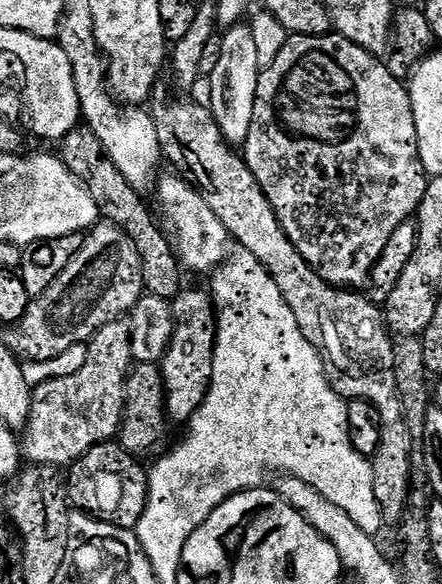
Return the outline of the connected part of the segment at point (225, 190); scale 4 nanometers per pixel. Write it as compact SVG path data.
M191 99L185 101L172 101L169 105L160 105L151 110L152 118L158 127L158 143L160 152L172 165L176 165L175 172L183 177L189 185L193 185L206 199L206 204L218 219L222 219L222 227L226 227L229 238L236 241L241 250L247 251L258 259L258 263L278 283L278 291L282 291L282 299L286 299L286 307L294 311L294 319L298 319L298 327L302 335L319 351L324 358L324 374L328 382L332 384L339 397L348 401L368 401L378 411L380 426L382 427L382 439L378 443L378 451L370 458L372 474L374 475L374 499L378 499L378 507L382 511L385 522L396 523L405 516L410 505L412 492L412 451L414 442L410 435L410 427L404 418L402 411L402 399L398 395L398 387L394 383L392 364L394 363L394 344L390 336L390 330L383 316L376 315L372 321L372 353L368 349L359 349L356 344L368 333L368 321L364 318L363 292L338 289L335 285L328 285L318 274L302 259L298 247L290 243L286 231L278 223L278 215L274 215L274 207L270 207L270 199L262 191L258 179L250 171L250 167L244 162L243 156L233 146L224 140L218 123L212 117L211 108L199 106Z

